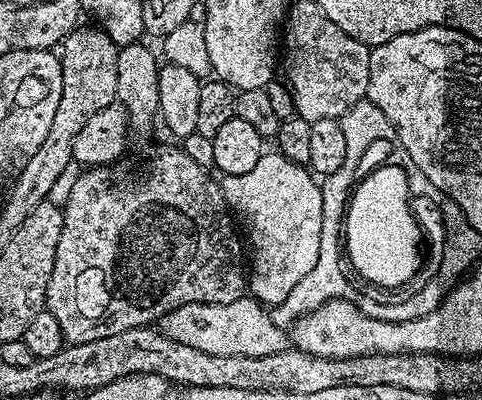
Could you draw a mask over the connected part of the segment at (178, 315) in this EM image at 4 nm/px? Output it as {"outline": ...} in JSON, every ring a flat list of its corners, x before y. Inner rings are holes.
{"outline":[[252,296,231,300,231,304,183,304,162,316,159,329,171,340,179,340,179,344,199,348,201,352,207,352,211,356,267,356,271,352,283,352,291,346,290,335,273,323,272,313]]}

